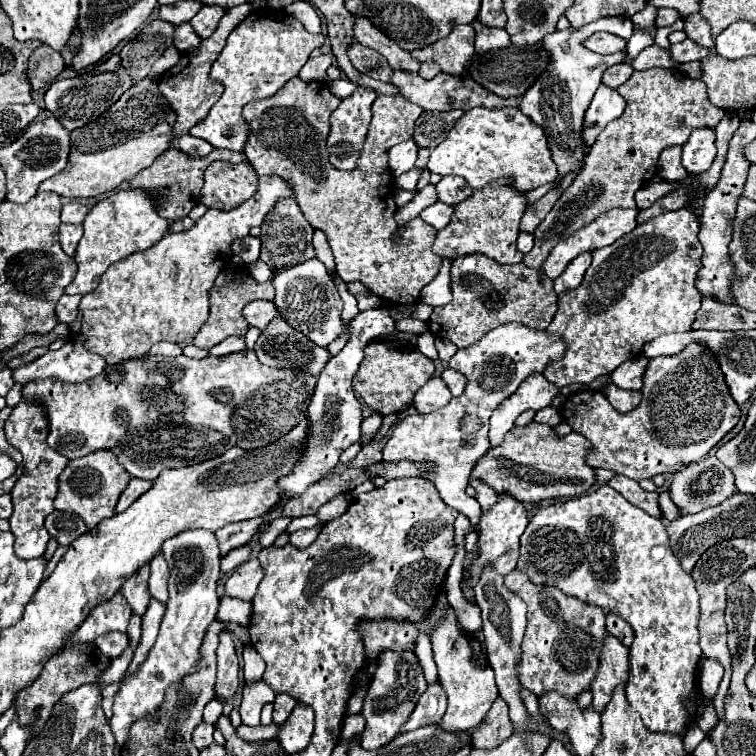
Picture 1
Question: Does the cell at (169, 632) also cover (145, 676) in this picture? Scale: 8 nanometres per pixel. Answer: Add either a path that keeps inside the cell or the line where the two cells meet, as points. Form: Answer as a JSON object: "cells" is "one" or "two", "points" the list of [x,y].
{"cells":"one","points":[[152,654]]}

